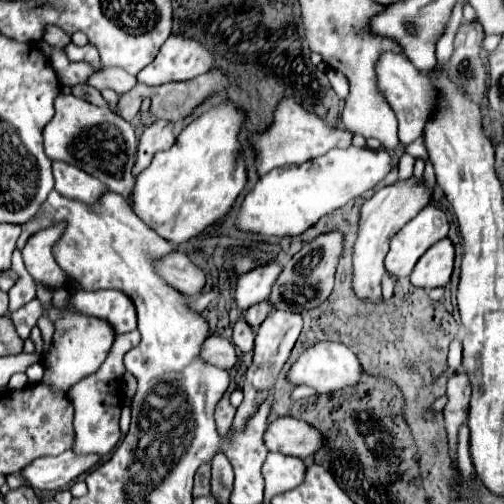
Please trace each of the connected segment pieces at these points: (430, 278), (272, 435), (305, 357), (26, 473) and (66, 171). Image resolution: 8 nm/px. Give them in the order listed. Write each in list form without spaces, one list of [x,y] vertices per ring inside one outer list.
[[[449,237],[443,241],[437,241],[423,257],[419,259],[419,265],[415,265],[411,273],[411,283],[417,287],[445,287],[453,273],[453,257],[455,249]]]
[[[281,417],[267,427],[265,445],[269,451],[305,459],[323,449],[323,433],[319,433],[317,427],[309,425],[307,421]]]
[[[319,341],[311,347],[307,347],[299,355],[299,359],[289,365],[289,369],[285,371],[285,379],[293,387],[307,385],[307,387],[315,389],[317,393],[331,393],[337,389],[345,389],[349,385],[351,387],[357,385],[359,373],[361,373],[361,365],[359,365],[355,353],[351,349],[347,349],[347,345],[337,343],[337,341]]]
[[[65,451],[57,457],[39,457],[25,469],[21,469],[21,477],[33,489],[63,489],[81,473],[91,469],[99,457],[87,455],[79,457],[73,451]]]
[[[63,161],[53,163],[53,175],[55,175],[55,189],[73,201],[83,201],[87,205],[99,203],[101,193],[107,191],[107,187],[95,181],[95,177]]]

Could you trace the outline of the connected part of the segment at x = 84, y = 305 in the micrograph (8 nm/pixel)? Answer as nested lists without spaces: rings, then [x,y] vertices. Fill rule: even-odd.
[[[79,291],[75,295],[71,295],[67,309],[57,309],[53,307],[49,311],[49,321],[59,321],[59,317],[63,317],[63,313],[85,313],[89,317],[99,317],[99,319],[107,319],[107,323],[111,325],[115,335],[123,335],[129,331],[137,329],[137,313],[135,307],[131,303],[131,299],[121,293],[121,291]]]

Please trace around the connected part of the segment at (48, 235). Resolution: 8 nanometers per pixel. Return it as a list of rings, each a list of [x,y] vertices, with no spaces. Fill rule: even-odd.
[[[65,221],[55,223],[35,235],[31,235],[27,245],[23,247],[23,261],[25,261],[25,267],[31,273],[31,277],[37,283],[43,283],[45,287],[49,287],[53,291],[67,287],[67,273],[63,273],[63,269],[59,269],[59,265],[53,257],[55,241],[59,241],[65,227],[67,227]]]

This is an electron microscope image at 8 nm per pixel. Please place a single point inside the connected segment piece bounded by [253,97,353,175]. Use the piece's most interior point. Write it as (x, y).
(296, 136)

